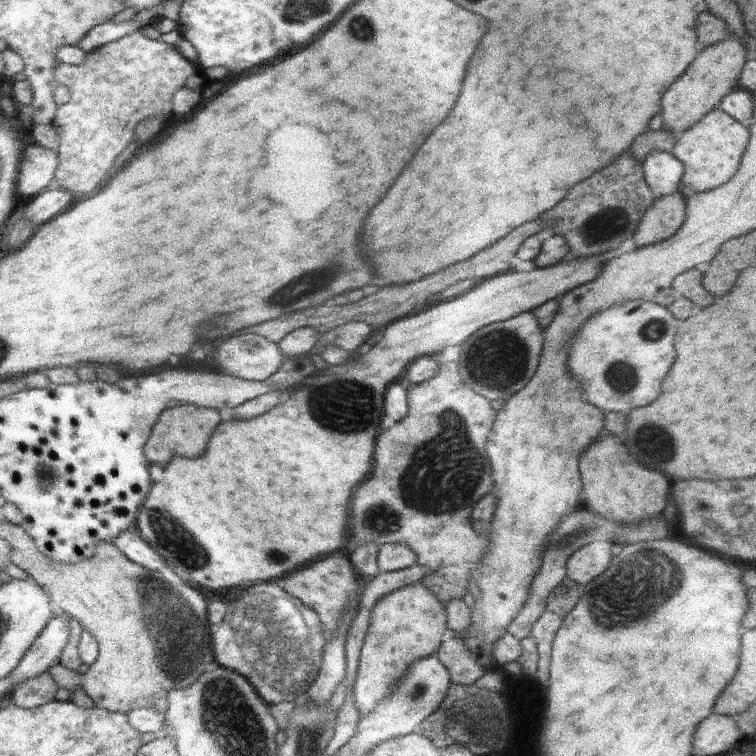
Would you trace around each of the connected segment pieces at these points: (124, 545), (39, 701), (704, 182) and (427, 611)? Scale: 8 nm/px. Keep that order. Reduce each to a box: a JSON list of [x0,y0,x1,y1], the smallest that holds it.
[[111,531,166,572],[11,671,59,709],[672,108,750,192],[353,582,444,716]]

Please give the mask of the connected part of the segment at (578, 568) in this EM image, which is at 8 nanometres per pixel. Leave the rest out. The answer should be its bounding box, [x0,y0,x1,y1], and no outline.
[567,540,613,586]

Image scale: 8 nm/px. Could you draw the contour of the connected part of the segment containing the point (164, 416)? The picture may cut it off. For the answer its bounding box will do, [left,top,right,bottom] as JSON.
[143,404,222,464]

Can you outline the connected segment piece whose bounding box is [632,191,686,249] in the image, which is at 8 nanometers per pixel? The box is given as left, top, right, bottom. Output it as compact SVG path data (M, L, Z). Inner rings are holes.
M680 191L655 198L652 206L641 216L633 239L638 247L648 246L670 238L686 220L685 198Z

